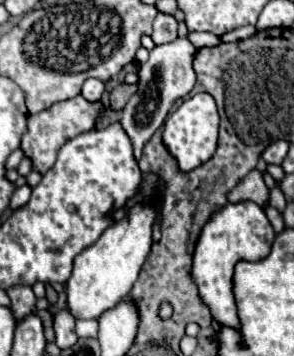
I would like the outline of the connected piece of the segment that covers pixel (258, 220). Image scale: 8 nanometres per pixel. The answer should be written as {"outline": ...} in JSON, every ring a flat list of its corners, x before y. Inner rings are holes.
{"outline":[[253,201,227,203,219,211,215,211,209,221,203,225,201,235,195,243,193,253,193,279,203,295,203,301,211,309,213,319,219,325,239,327,237,309,233,301,233,267,237,261,259,261,265,259,271,251,271,243,275,239,275,231,265,215,265,211]]}

